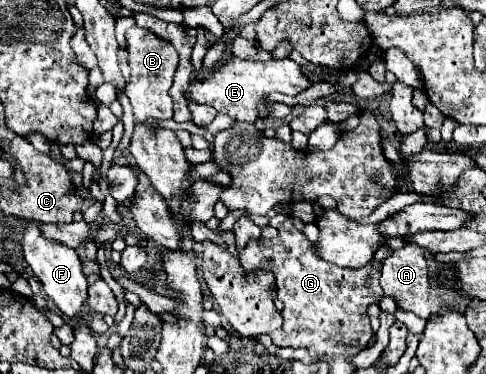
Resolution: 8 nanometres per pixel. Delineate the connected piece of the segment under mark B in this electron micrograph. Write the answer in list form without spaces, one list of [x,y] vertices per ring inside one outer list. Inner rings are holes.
[[[139,26],[127,30],[127,54],[131,66],[131,82],[125,88],[125,96],[133,106],[133,122],[135,126],[141,124],[149,130],[155,130],[157,128],[155,120],[173,118],[173,102],[169,96],[169,88],[173,84],[179,56],[167,40],[161,40],[151,30]]]

